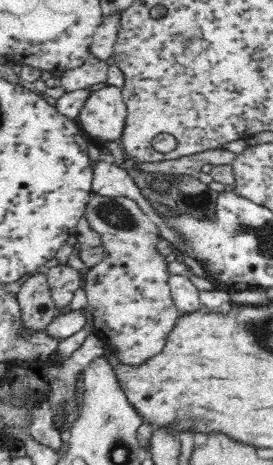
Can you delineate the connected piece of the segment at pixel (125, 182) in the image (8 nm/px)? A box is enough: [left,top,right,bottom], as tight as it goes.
[91,160,184,260]

